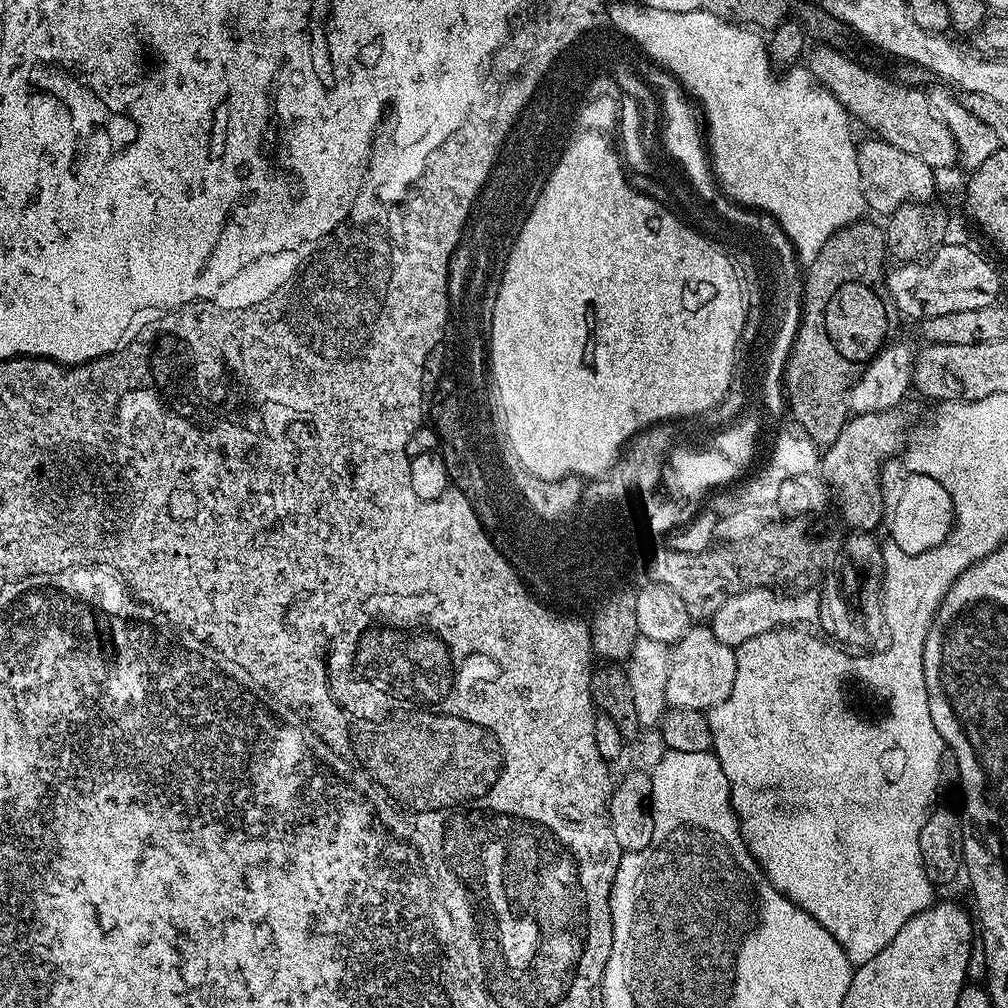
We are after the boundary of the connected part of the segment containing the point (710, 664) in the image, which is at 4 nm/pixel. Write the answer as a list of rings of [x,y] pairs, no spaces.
[[[692,626],[670,652],[670,676],[666,678],[666,702],[668,708],[682,710],[715,710],[734,690],[734,670],[736,669],[736,649],[718,642],[711,627]]]

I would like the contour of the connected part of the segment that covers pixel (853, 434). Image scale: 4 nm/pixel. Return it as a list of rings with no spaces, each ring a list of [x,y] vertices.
[[[891,408],[885,412],[862,412],[853,415],[844,425],[842,434],[830,445],[823,449],[820,462],[821,473],[830,485],[834,506],[840,511],[844,519],[845,529],[858,532],[875,533],[884,523],[884,495],[880,489],[880,468],[886,460],[899,457],[905,451],[906,441],[910,436],[908,420],[903,416],[900,408]]]

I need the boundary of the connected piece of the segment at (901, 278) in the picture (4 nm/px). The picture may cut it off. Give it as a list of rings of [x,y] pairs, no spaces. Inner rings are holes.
[[[945,242],[927,257],[926,262],[897,263],[894,267],[896,268],[889,267],[886,272],[887,295],[895,311],[897,308],[913,322],[938,318],[938,314],[958,314],[958,310],[979,310],[982,306],[990,306],[1001,299],[1000,276],[992,269],[991,262],[964,244]]]

